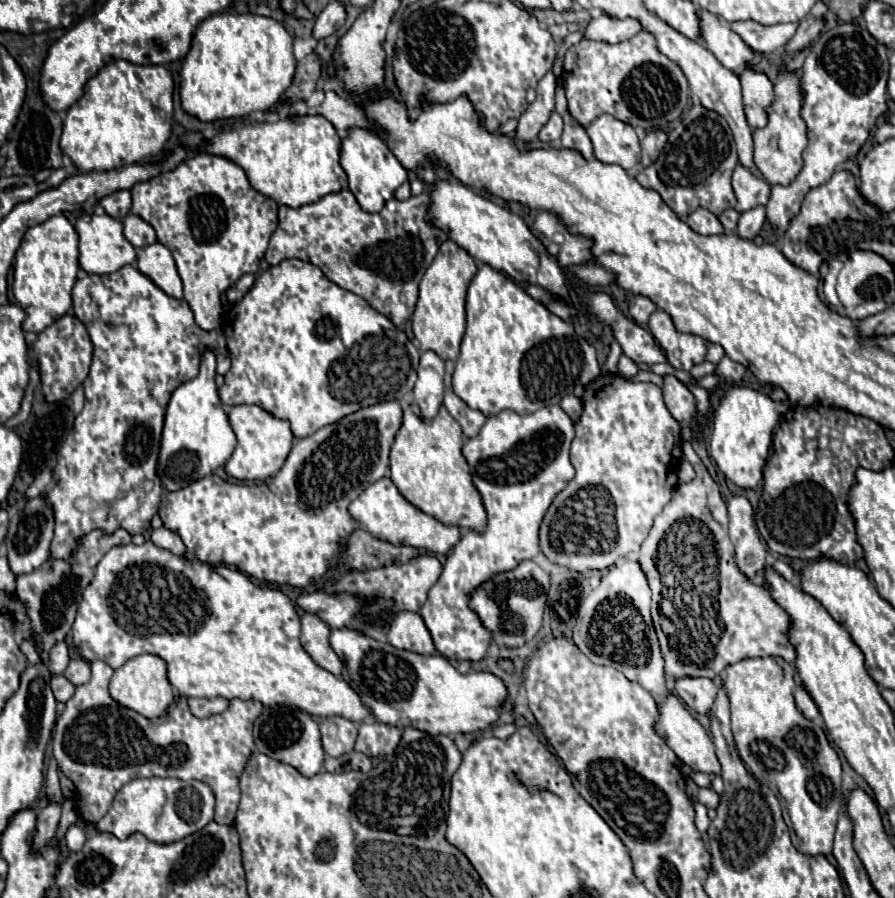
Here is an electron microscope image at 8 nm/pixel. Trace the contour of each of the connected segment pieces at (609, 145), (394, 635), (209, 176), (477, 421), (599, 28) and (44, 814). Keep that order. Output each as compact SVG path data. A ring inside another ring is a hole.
M602 114L586 132L594 144L594 156L600 162L618 164L624 170L632 170L640 162L640 142L630 124L620 122L610 114Z
M408 610L394 614L388 628L388 644L392 644L394 648L424 654L424 656L436 652L432 636L424 620L420 618L420 614L408 612Z
M206 152L190 156L176 170L136 184L130 192L132 212L152 224L158 242L172 252L178 266L178 274L184 282L184 298L196 314L196 324L202 330L218 328L222 324L222 308L218 308L220 292L228 290L244 274L258 270L260 260L264 258L264 252L268 248L268 240L278 226L278 204L260 192L256 200L256 190L250 186L246 172L240 166Z
M446 390L444 406L452 414L452 418L462 426L462 432L464 432L466 438L474 438L486 422L484 414L480 414L478 410L468 408L452 390Z
M602 14L594 20L590 20L590 24L586 26L584 38L606 42L606 44L618 44L618 42L632 38L640 30L642 30L642 26L634 18L616 20L616 18L608 18L606 14Z
M48 804L44 810L38 810L38 824L36 824L36 834L34 834L34 848L42 850L48 846L48 842L56 836L60 820L60 804Z

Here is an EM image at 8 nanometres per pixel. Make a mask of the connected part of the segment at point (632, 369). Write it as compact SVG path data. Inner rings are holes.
M622 354L618 360L618 374L624 378L634 378L638 374L638 364L632 358L628 358L626 354Z

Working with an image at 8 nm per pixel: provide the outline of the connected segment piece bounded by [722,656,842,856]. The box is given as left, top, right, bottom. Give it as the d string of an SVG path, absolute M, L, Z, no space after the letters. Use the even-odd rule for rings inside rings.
M746 658L732 666L728 666L722 674L724 690L730 700L732 710L732 734L738 748L740 758L748 766L748 770L760 780L778 786L780 796L784 798L784 808L788 812L790 824L794 828L792 842L794 846L808 856L830 856L834 832L838 824L840 812L840 796L842 796L842 768L836 750L830 746L826 732L814 722L806 720L802 712L794 704L794 666L784 658Z

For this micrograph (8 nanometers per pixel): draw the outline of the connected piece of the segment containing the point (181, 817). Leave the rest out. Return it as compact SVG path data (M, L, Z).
M138 778L122 786L100 822L94 824L98 832L114 834L124 840L132 832L142 832L148 840L158 844L178 842L198 830L202 830L214 818L216 798L212 790L198 780L184 782L178 778Z

